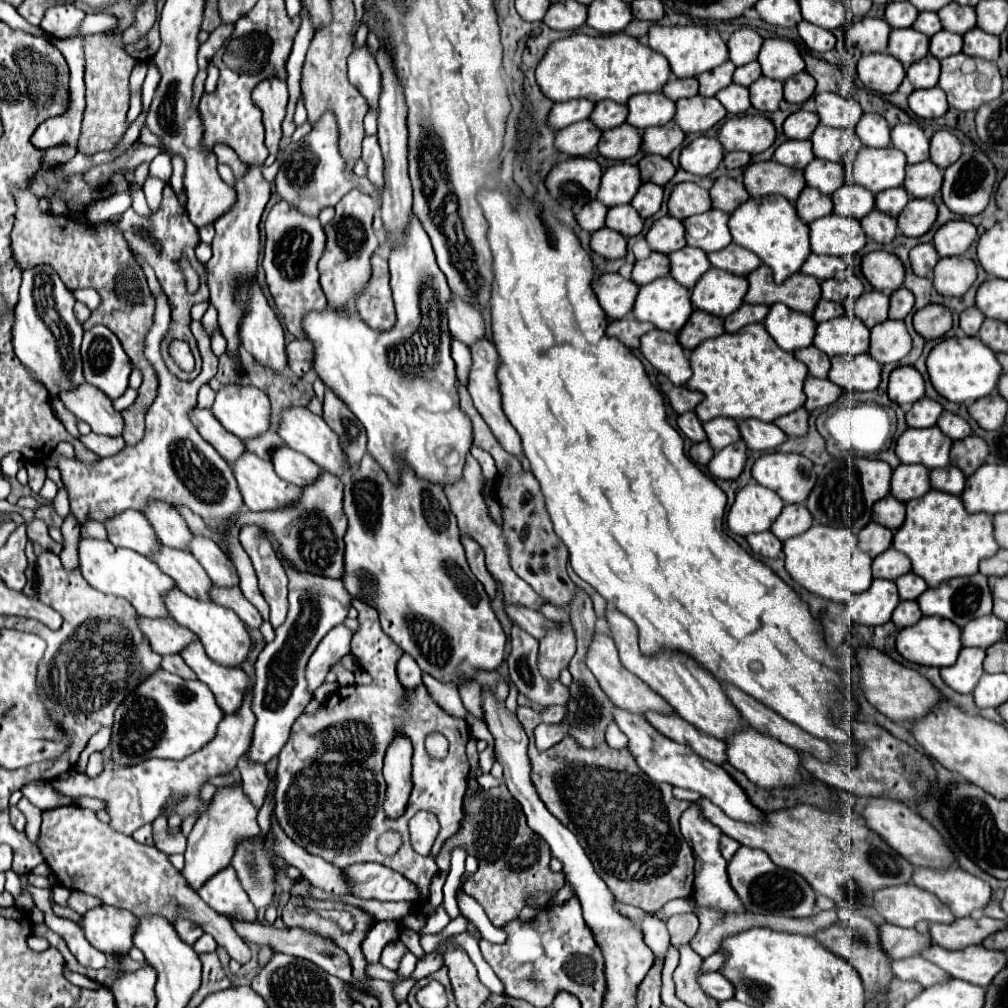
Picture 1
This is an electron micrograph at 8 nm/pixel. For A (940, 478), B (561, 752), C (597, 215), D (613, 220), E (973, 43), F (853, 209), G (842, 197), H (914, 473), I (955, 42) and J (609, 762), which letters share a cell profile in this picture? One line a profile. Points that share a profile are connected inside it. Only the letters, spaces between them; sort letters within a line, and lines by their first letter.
A
B J
C
D
E
F G
H
I

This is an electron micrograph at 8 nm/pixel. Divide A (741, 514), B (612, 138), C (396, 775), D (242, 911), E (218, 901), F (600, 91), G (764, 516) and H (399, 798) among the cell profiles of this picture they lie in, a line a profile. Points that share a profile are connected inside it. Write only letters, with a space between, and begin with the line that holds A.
A G
B
C H
D E
F

